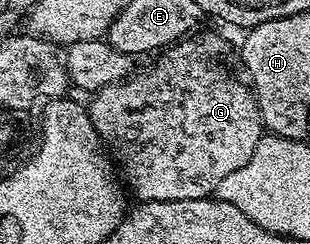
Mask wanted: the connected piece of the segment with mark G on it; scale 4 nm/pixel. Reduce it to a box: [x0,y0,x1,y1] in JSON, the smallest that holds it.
[88,36,264,202]

